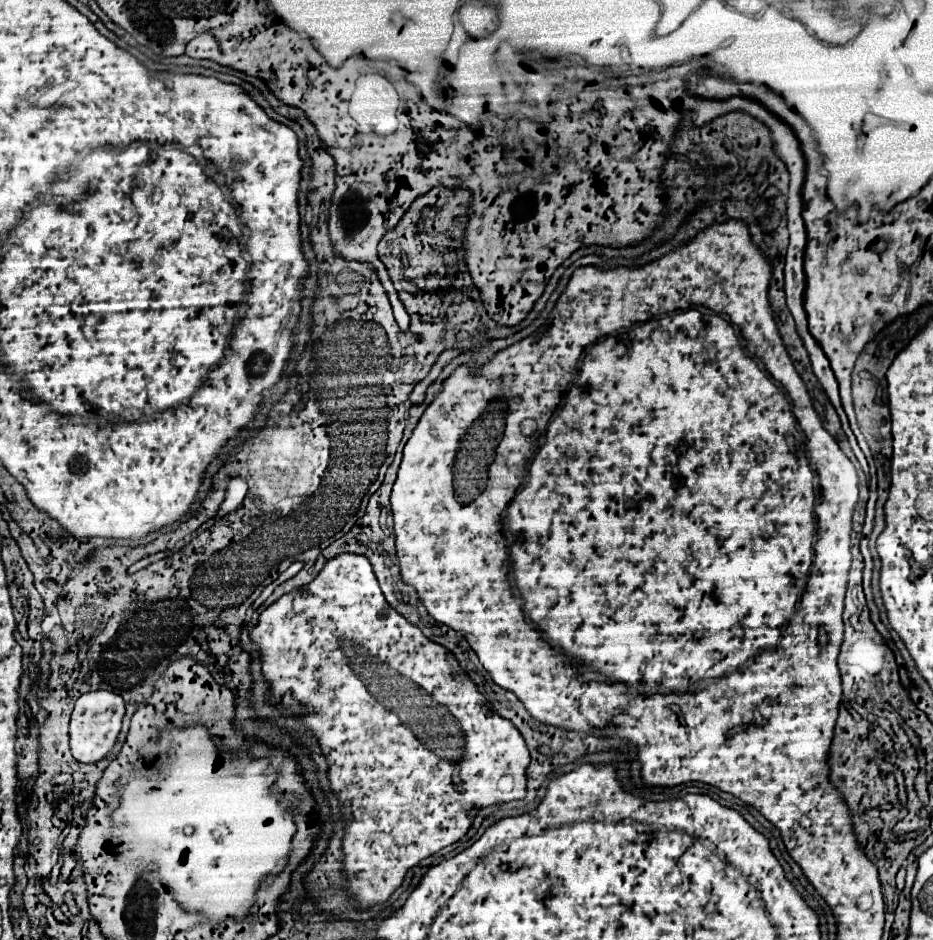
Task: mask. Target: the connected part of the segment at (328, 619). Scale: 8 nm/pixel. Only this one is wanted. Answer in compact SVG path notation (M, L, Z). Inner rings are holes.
M340 554L334 560L328 560L326 566L322 568L322 572L308 586L292 590L290 594L284 594L278 602L268 606L260 614L260 622L250 630L250 638L252 638L252 642L256 642L260 646L262 660L266 660L266 672L270 672L270 676L274 676L274 680L282 680L282 672L306 672L306 676L286 676L286 684L290 684L290 688L286 688L286 692L292 692L300 704L314 710L314 714L298 718L298 720L302 720L306 726L310 726L314 736L320 740L320 748L330 762L332 790L336 792L340 804L344 806L344 818L346 818L344 820L346 822L344 872L346 872L346 876L350 876L348 890L350 890L352 898L356 900L356 904L370 906L370 904L384 902L402 884L404 874L412 866L416 866L420 860L428 858L430 854L438 852L440 848L458 842L468 832L468 828L472 824L472 818L470 818L472 810L486 808L490 804L522 800L526 796L526 768L530 764L530 754L524 744L524 738L514 728L514 724L510 724L510 720L504 720L494 710L490 710L486 698L476 690L476 684L472 684L472 680L468 676L464 676L462 668L458 666L458 662L454 658L450 660L444 646L428 640L414 624L410 624L406 618L402 618L386 602L368 558L356 556L356 554ZM460 728L462 728L462 732L466 732L466 768L470 768L470 776L458 776L460 768L456 768L456 764L464 752L464 738L460 736Z

